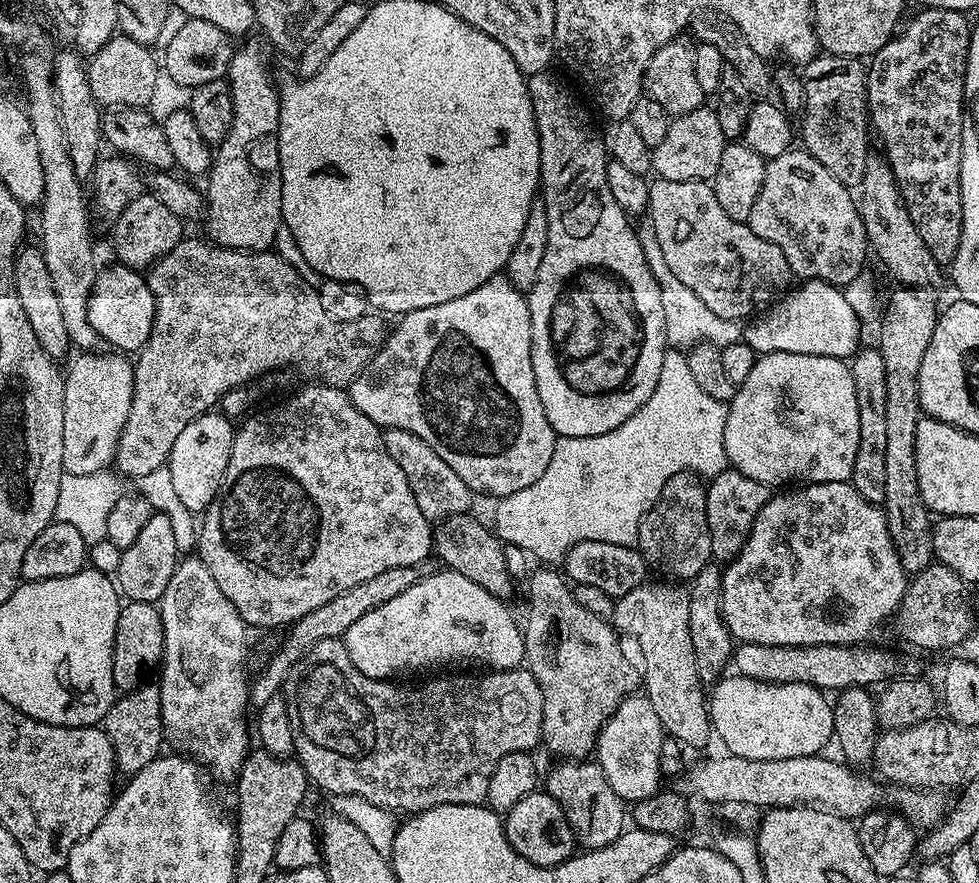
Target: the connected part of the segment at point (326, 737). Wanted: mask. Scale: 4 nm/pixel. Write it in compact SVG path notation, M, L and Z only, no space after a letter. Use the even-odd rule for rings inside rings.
M337 638L318 642L288 671L288 676L282 685L282 695L288 704L288 713L290 714L290 726L294 730L295 759L299 760L301 766L304 767L309 781L315 787L317 784L322 791L329 792L329 797L354 795L395 814L425 812L434 806L442 806L443 804L484 804L491 775L494 774L498 762L506 755L515 752L531 753L532 747L541 743L542 690L538 686L534 674L524 666L488 670L483 674L485 676L440 676L437 680L428 680L425 684L414 685L413 688L403 688L400 682L375 680L362 674L362 670L358 670L358 666L354 666L354 662L350 662L350 654L346 650L343 639Z

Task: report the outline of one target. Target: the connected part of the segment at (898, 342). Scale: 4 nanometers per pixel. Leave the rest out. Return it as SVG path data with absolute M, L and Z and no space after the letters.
M903 286L893 289L888 309L883 309L878 327L878 347L882 363L886 366L886 494L882 507L890 538L898 550L898 558L905 572L915 574L934 563L934 520L918 490L914 434L922 415L918 398L918 366L922 366L922 354L926 354L926 346L930 346L930 334L934 334L938 307L925 289Z

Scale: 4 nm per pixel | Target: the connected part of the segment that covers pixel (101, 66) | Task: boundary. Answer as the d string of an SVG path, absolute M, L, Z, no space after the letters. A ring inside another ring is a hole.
M117 34L87 61L88 81L97 105L105 109L148 108L156 96L156 83L162 80L162 68L152 57L153 49L146 44L134 42L134 38Z

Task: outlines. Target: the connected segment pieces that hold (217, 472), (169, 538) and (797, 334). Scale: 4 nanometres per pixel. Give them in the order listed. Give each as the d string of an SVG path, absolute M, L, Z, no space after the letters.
M220 410L202 413L190 422L190 426L186 426L186 430L182 430L182 434L178 434L166 466L178 499L193 514L203 514L220 493L226 466L230 462L233 435L233 421Z
M153 511L150 522L142 526L138 538L134 538L129 548L122 551L122 562L118 562L118 570L114 583L123 599L128 602L146 602L156 604L166 594L166 586L170 578L174 578L174 570L182 553L174 542L174 526L164 512Z
M806 280L799 286L796 293L779 297L743 325L744 343L758 354L797 352L833 356L839 360L855 356L862 344L862 329L843 291L837 285L821 280Z

